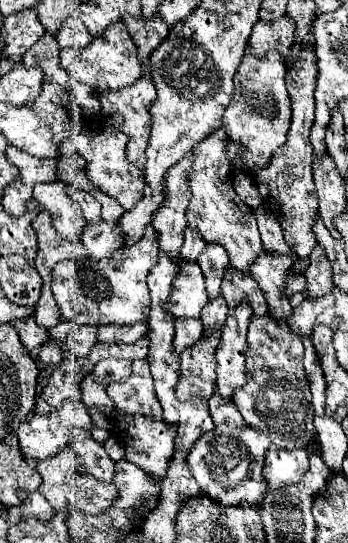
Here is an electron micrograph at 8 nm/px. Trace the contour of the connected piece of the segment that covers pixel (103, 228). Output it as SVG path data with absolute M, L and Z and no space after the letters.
M100 220L98 224L88 224L82 230L84 248L88 250L88 260L100 260L112 250L124 246L124 232L118 224L108 224Z

